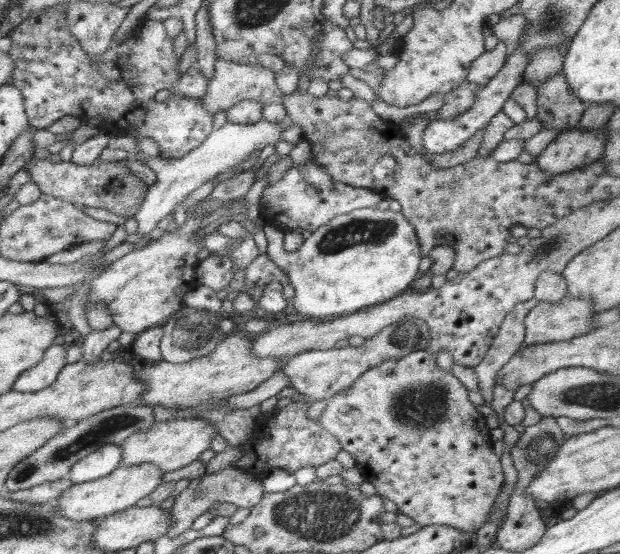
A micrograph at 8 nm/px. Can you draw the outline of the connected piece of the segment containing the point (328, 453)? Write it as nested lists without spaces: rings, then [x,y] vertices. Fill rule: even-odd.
[[[291,402],[271,417],[262,416],[247,441],[237,445],[242,452],[242,458],[233,467],[263,480],[273,469],[283,469],[293,475],[299,468],[321,466],[336,460],[338,452],[343,450],[341,443],[328,430],[323,429],[319,418],[309,418],[309,405],[305,402]]]

